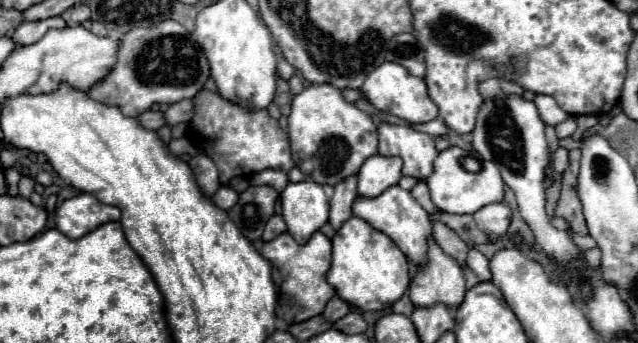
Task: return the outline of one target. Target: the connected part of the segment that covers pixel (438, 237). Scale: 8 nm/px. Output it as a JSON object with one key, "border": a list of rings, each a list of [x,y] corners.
{"border":[[[439,211],[431,215],[435,241],[437,241],[439,247],[441,247],[447,255],[451,255],[459,265],[465,265],[465,257],[467,257],[469,247],[459,239],[459,235],[457,235],[453,229],[449,229],[443,221],[439,221],[439,215],[441,215]]]}

